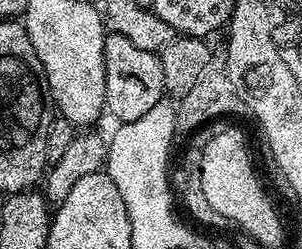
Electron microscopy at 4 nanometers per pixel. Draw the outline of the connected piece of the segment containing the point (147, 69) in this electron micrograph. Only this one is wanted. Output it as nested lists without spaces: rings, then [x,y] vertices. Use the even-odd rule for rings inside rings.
[[[113,33],[107,34],[104,41],[104,85],[106,86],[105,110],[115,115],[118,123],[136,121],[136,117],[144,117],[156,101],[164,97],[164,69],[162,60],[148,49],[140,49],[132,45],[128,37]]]

